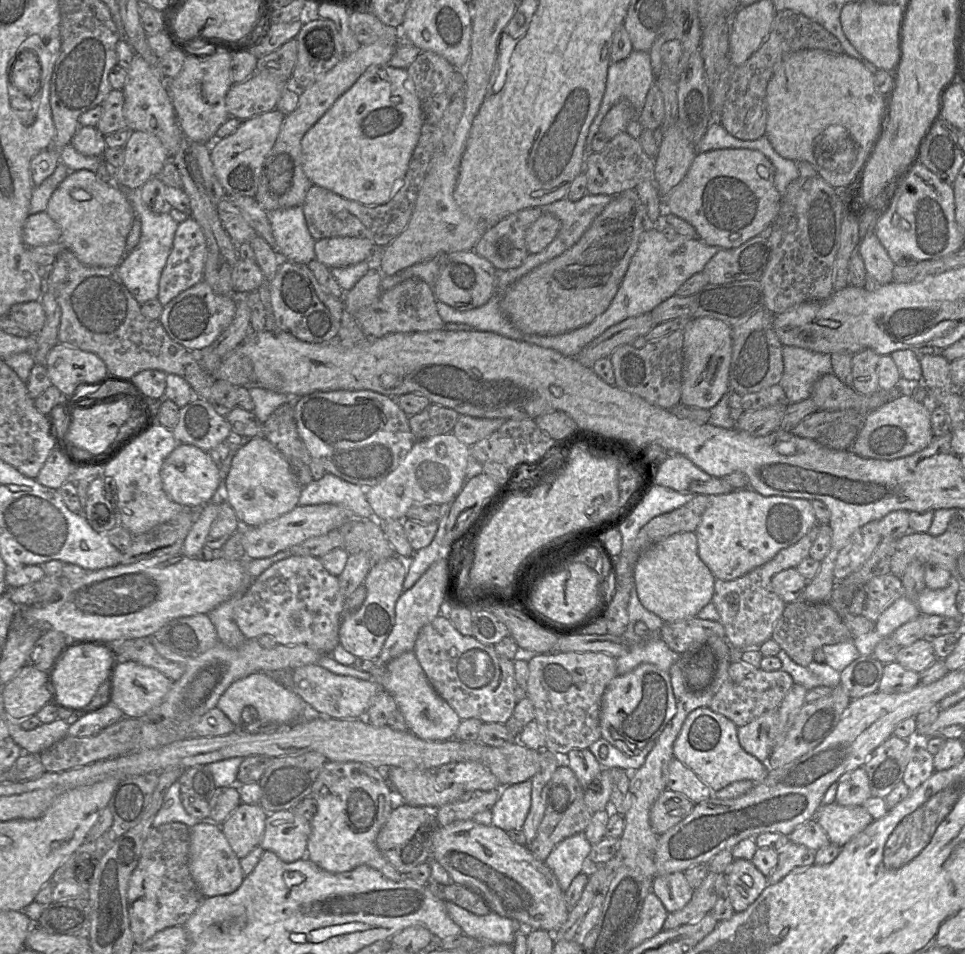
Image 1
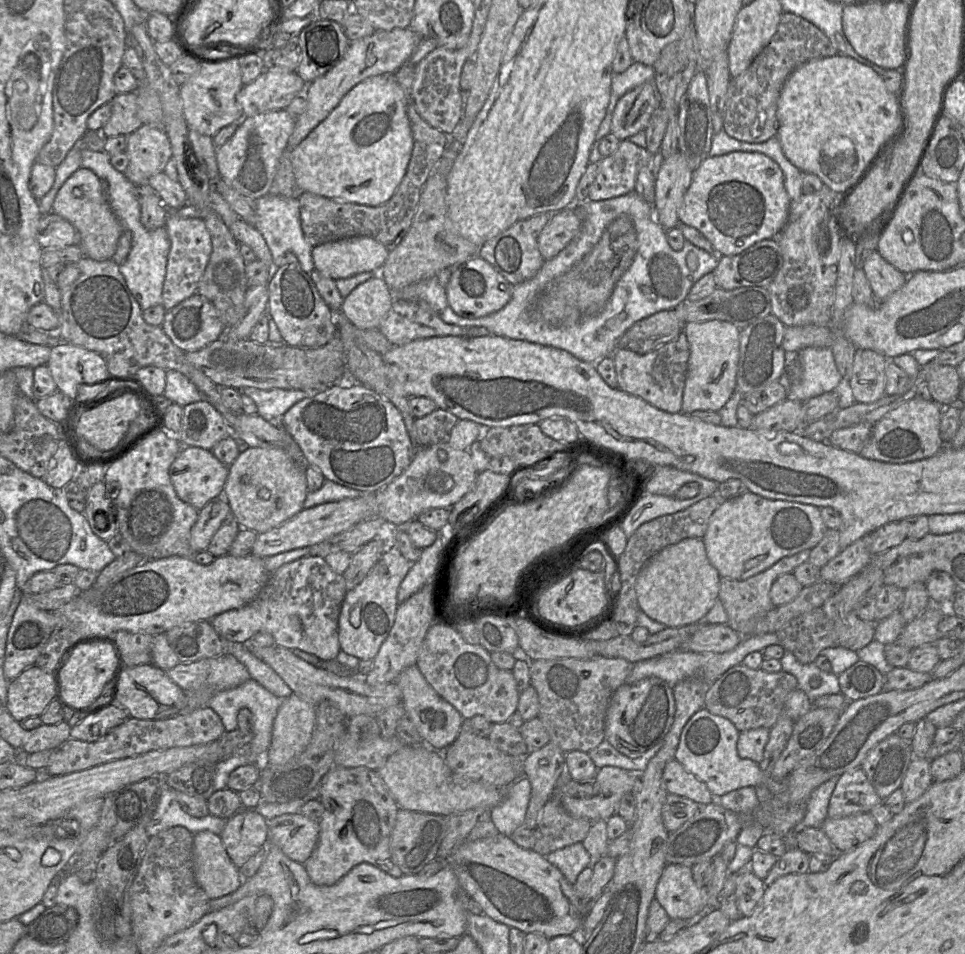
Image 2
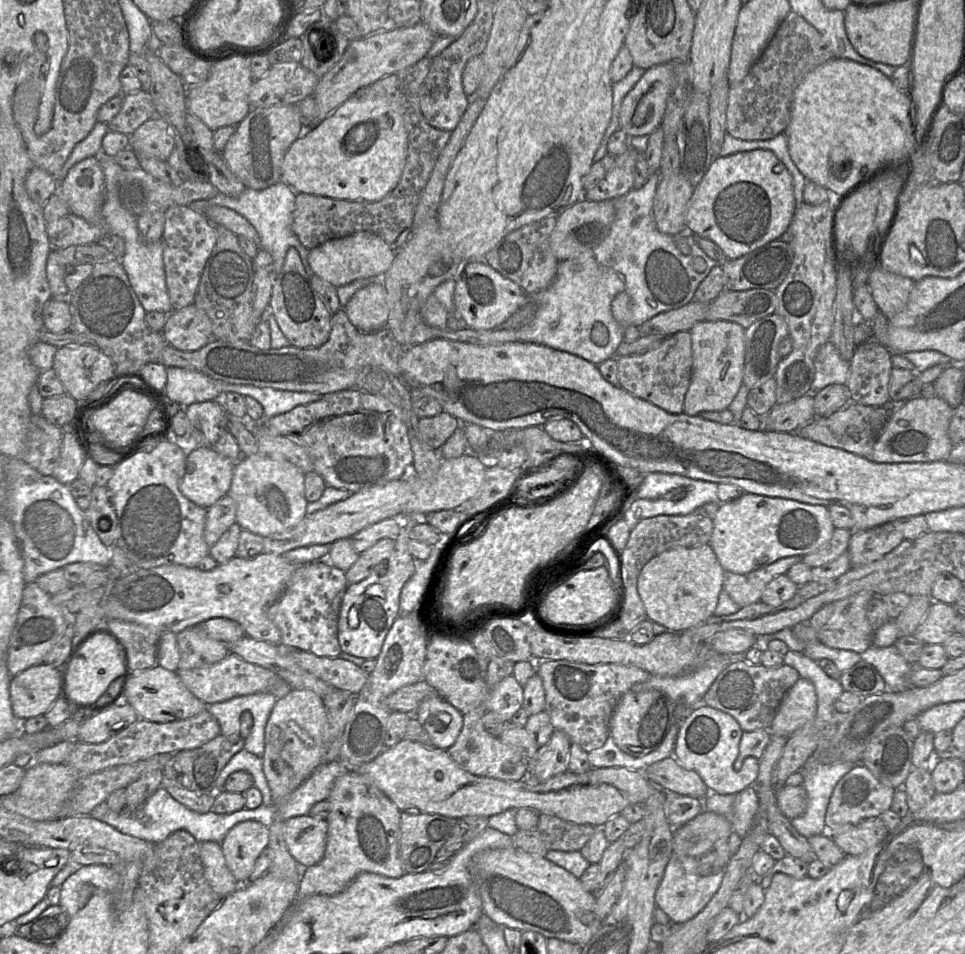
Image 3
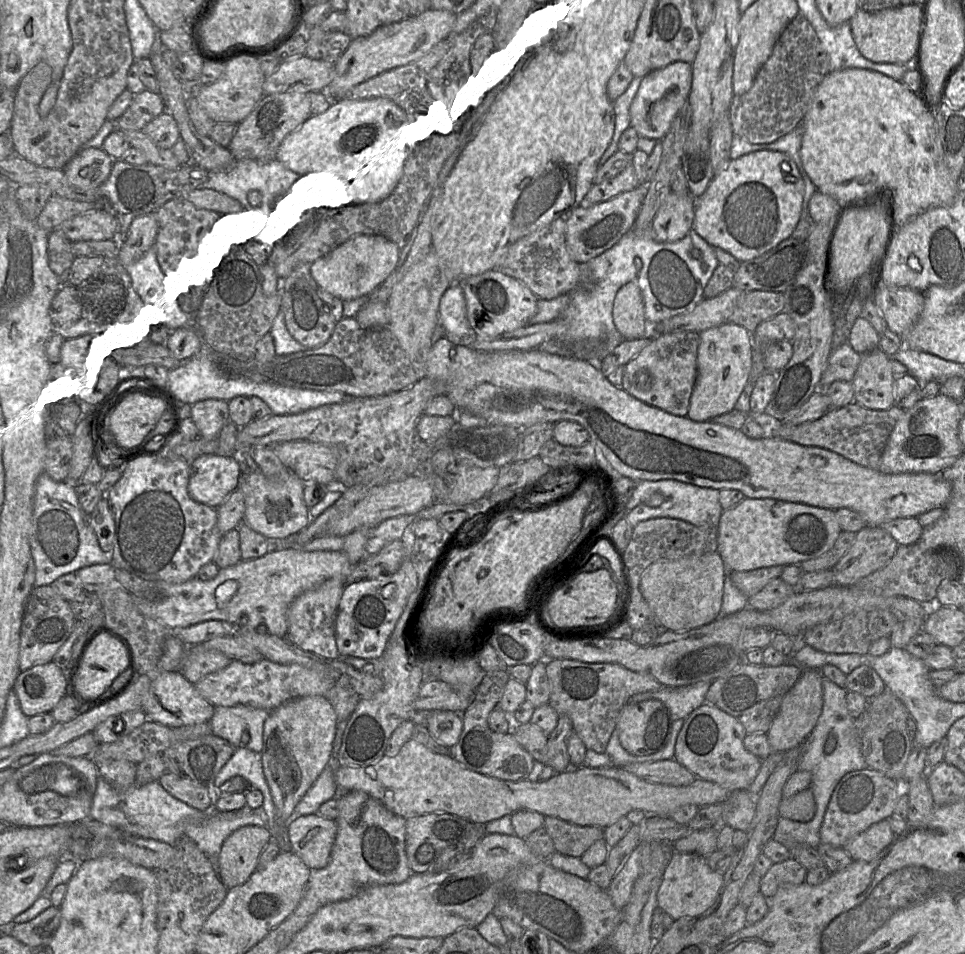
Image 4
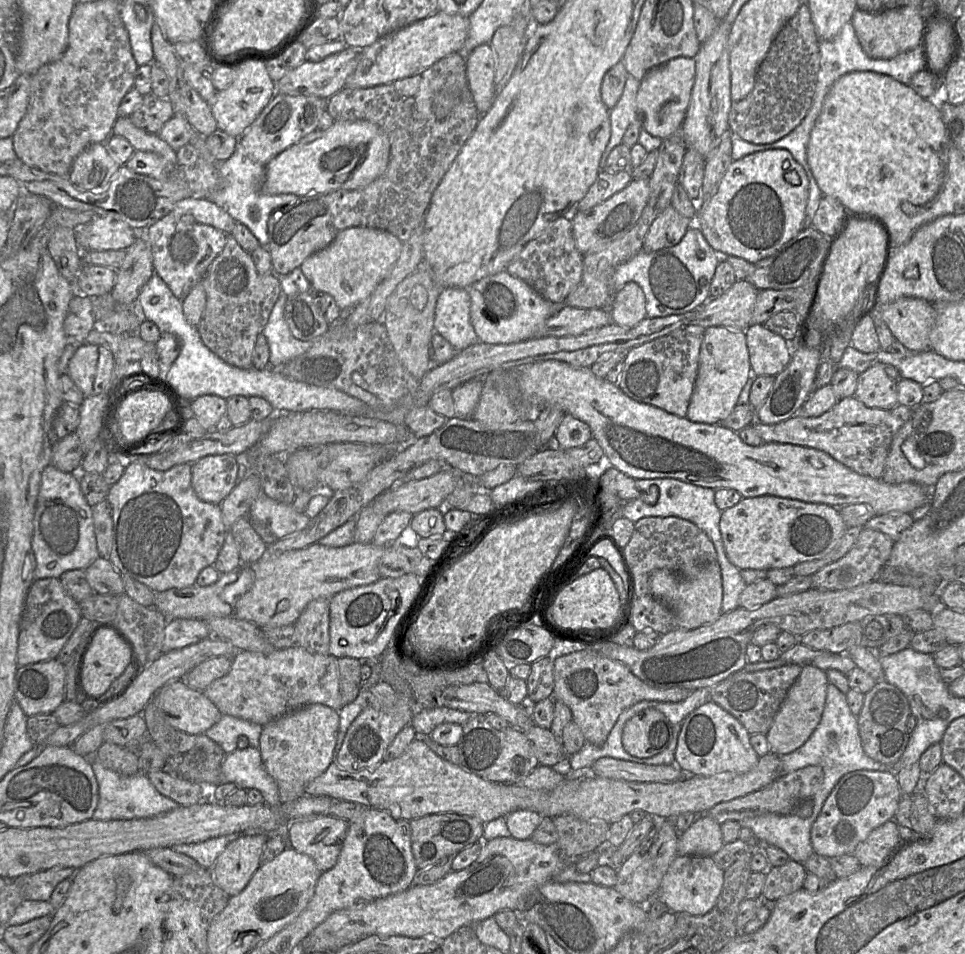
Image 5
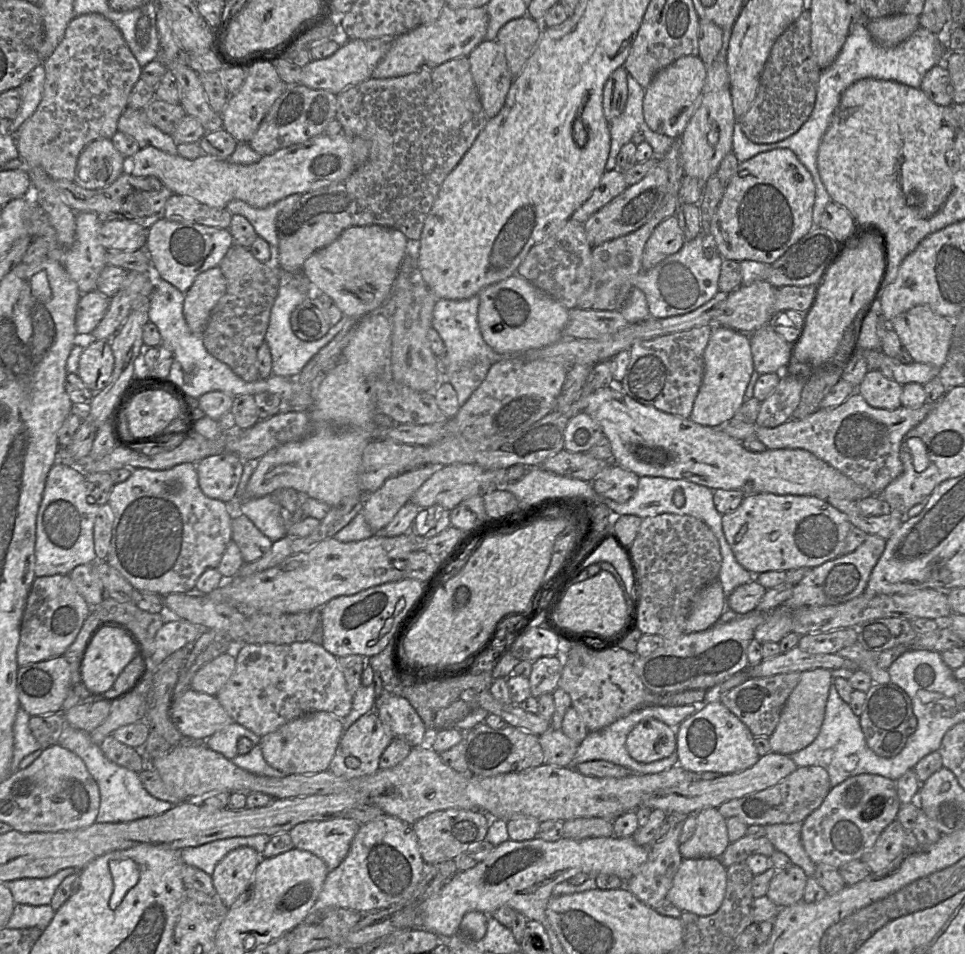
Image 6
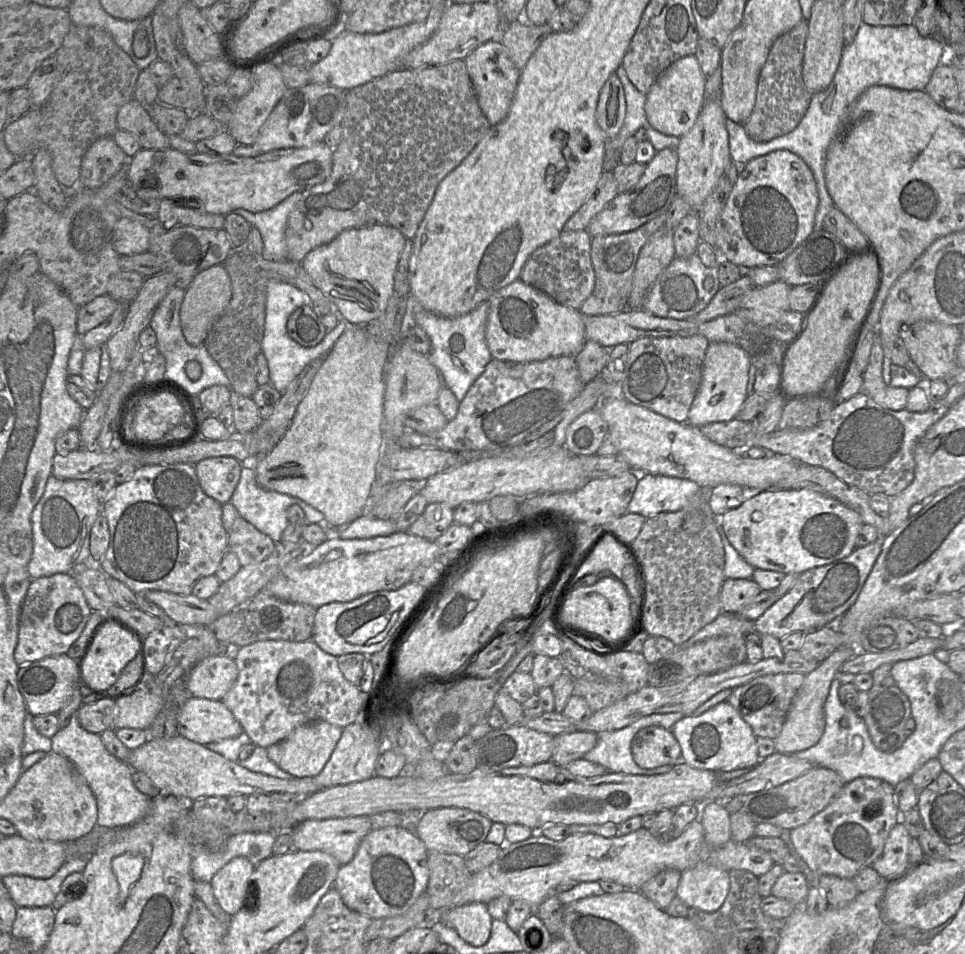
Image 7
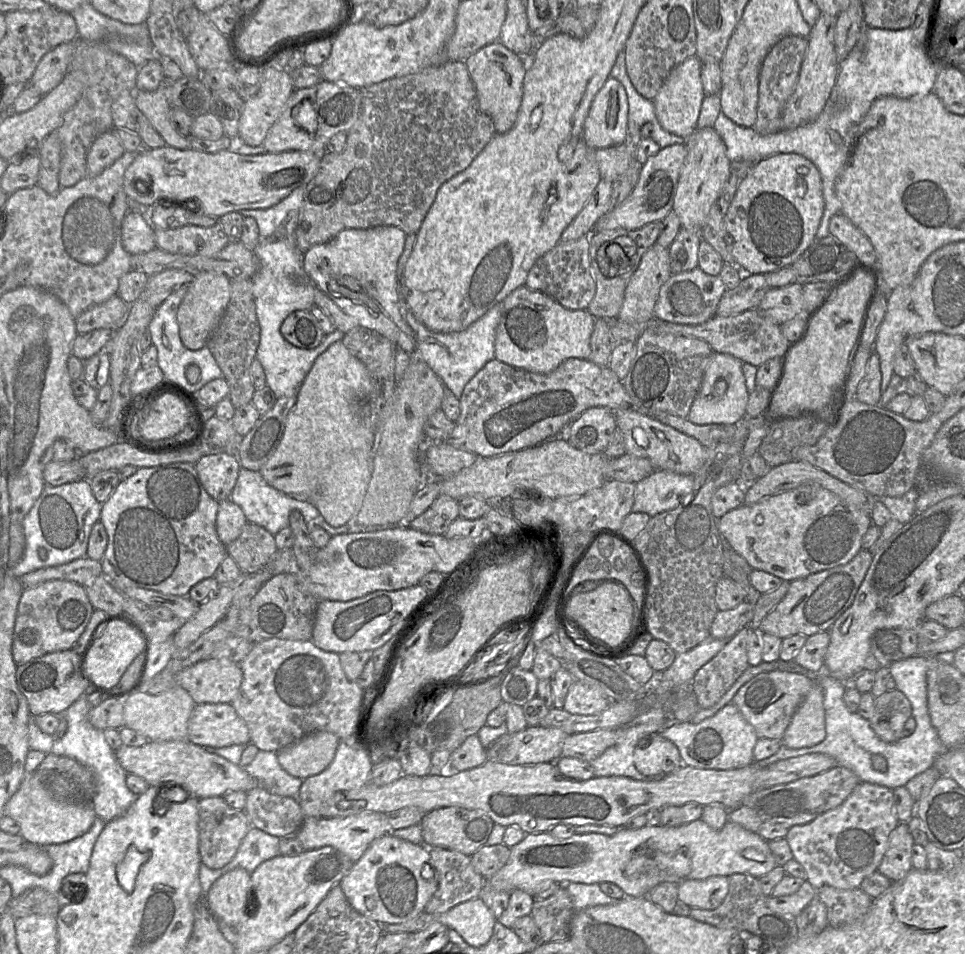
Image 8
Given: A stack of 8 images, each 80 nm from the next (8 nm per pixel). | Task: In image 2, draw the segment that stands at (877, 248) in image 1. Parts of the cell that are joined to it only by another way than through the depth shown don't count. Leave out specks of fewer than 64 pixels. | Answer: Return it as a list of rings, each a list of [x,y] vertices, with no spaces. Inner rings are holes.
[[[877,250],[868,254],[863,270],[873,294],[882,302],[900,289],[908,279],[906,274],[888,263]]]

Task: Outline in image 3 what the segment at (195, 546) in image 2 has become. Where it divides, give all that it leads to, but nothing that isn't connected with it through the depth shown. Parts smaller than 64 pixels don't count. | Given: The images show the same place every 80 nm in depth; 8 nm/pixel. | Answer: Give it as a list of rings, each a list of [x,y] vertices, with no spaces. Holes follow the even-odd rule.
[[[228,494],[207,508],[204,539],[209,547],[213,546],[221,535],[236,522],[236,510],[236,503]]]

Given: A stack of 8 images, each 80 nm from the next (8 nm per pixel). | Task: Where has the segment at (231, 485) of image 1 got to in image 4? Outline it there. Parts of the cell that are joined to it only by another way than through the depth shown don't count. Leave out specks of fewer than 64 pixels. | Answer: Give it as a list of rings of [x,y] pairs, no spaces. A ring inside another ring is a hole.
[[[291,470],[284,482],[274,482],[260,473],[245,472],[240,475],[237,488],[244,495],[243,522],[269,540],[285,540],[311,522],[309,508],[303,500],[304,482]]]

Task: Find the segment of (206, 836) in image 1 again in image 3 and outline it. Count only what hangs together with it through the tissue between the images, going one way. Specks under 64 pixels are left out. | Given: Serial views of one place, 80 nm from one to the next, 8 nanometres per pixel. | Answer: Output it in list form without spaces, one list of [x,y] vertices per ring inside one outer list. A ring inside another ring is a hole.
[[[214,841],[199,843],[204,876],[214,892],[225,898],[234,892],[240,883],[226,865],[221,844]]]

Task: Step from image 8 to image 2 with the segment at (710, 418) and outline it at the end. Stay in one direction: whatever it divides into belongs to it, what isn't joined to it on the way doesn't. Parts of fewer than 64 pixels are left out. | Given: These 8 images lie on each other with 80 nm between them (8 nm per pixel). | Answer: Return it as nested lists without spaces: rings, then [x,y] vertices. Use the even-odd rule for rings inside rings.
[[[709,320],[688,322],[683,331],[686,333],[690,356],[686,373],[682,400],[682,412],[718,412],[730,399],[736,388],[736,375],[740,354],[740,329],[730,322]]]

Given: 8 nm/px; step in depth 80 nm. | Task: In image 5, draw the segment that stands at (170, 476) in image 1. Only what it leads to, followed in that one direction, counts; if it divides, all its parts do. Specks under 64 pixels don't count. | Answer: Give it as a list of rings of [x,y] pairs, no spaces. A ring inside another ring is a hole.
[[[208,455],[192,464],[192,487],[205,502],[221,505],[235,488],[239,463],[236,455]]]

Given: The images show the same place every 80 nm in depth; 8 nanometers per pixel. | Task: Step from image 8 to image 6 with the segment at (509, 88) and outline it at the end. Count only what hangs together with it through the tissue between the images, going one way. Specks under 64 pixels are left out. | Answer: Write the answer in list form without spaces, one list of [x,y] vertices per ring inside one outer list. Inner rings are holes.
[[[483,40],[467,58],[485,115],[493,118],[503,107],[514,79],[504,50],[496,40]]]

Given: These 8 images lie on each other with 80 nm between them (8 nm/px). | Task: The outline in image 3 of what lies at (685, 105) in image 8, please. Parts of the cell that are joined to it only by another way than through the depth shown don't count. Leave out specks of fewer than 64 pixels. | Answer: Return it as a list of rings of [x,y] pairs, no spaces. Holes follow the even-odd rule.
[[[663,63],[646,69],[623,99],[619,114],[620,130],[628,136],[649,136],[655,129],[660,127],[673,80],[671,63]]]

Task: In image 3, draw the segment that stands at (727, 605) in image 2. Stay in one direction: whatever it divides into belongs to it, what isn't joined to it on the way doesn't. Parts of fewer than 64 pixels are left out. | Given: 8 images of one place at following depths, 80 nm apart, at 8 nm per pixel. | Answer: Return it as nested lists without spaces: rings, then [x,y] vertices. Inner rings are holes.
[[[790,556],[746,574],[725,572],[723,590],[741,608],[760,601],[768,583],[802,561],[801,556]]]

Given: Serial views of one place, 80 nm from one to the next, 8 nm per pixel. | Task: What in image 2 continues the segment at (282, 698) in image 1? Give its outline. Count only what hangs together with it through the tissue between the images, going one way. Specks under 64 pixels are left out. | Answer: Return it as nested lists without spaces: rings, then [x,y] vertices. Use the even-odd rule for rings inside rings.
[[[251,678],[237,687],[215,693],[207,706],[220,716],[226,732],[238,729],[238,713],[242,708],[250,709],[254,715],[254,725],[253,739],[248,744],[248,753],[255,757],[256,760],[263,760],[270,746],[273,722],[283,700]]]

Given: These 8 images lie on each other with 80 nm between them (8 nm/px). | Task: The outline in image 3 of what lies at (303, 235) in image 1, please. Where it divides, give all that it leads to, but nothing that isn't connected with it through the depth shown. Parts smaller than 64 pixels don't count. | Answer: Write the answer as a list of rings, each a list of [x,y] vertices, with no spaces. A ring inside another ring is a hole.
[[[279,181],[276,184],[264,189],[254,190],[245,188],[238,197],[226,196],[218,193],[209,199],[211,205],[219,205],[232,209],[242,215],[256,229],[260,237],[260,245],[273,258],[275,272],[279,274],[284,266],[286,254],[289,248],[295,248],[299,254],[301,262],[308,272],[311,279],[314,277],[314,271],[309,265],[309,250],[305,248],[292,230],[293,212],[297,195],[284,182]]]

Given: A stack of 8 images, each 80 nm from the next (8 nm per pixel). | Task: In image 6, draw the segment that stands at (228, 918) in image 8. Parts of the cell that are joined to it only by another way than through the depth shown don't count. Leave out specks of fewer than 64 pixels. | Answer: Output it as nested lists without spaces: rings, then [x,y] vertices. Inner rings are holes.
[[[251,847],[230,851],[214,868],[212,884],[223,904],[230,908],[246,898],[262,856]]]

